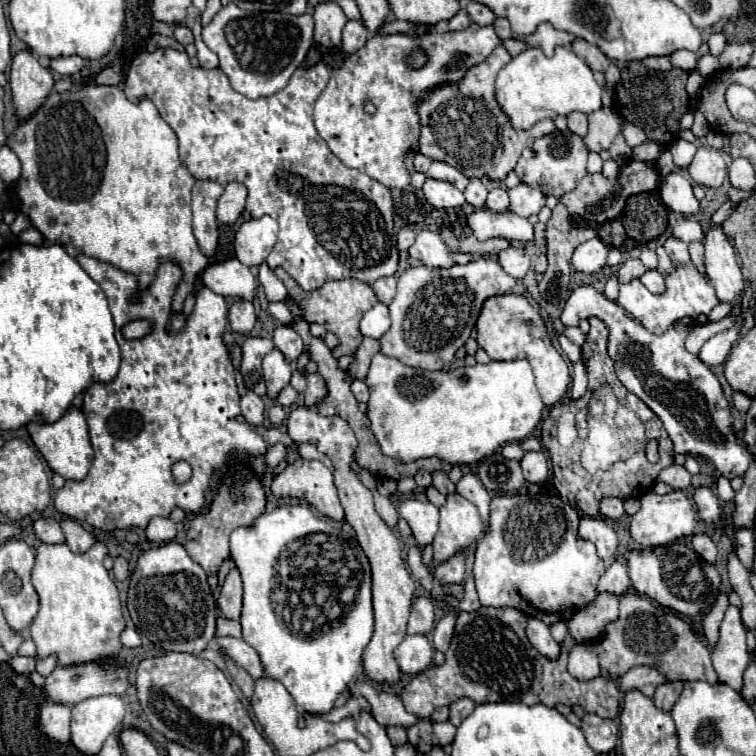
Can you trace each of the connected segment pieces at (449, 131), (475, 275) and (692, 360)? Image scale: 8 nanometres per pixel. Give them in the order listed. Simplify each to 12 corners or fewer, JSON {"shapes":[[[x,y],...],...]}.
{"shapes":[[[498,45],[418,109],[422,155],[504,181],[556,131],[512,129],[494,99],[512,57]],[[496,257],[410,267],[380,351],[438,371],[484,301],[516,279]],[[594,287],[560,321],[600,317],[618,379],[660,417],[674,453],[742,477],[730,399],[684,349],[694,317],[664,335]]]}

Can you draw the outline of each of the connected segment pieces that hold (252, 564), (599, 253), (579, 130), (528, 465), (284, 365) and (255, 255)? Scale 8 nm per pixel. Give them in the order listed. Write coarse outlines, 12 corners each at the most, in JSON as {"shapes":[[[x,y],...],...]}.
{"shapes":[[[310,505],[230,535],[242,639],[330,713],[374,631],[370,565]],[[598,237],[574,249],[572,265],[582,273],[606,267],[608,247]],[[584,113],[568,115],[568,129],[580,137],[588,131]],[[540,451],[524,455],[522,471],[530,483],[548,477],[548,461]],[[274,349],[264,357],[268,397],[290,383],[290,363]],[[264,215],[244,221],[234,237],[240,263],[258,267],[278,235]]]}

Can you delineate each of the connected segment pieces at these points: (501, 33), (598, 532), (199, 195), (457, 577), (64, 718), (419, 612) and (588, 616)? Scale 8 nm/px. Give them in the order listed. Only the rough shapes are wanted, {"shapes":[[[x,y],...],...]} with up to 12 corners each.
{"shapes":[[[508,19],[494,21],[494,31],[502,41],[514,37]],[[582,517],[578,535],[614,561],[618,539],[600,517]],[[216,181],[192,187],[194,235],[204,253],[218,245],[216,201]],[[454,555],[434,569],[442,585],[456,585],[466,575],[466,555]],[[44,703],[40,725],[56,743],[70,741],[70,705]],[[418,597],[412,605],[408,635],[434,629],[434,601]],[[598,593],[568,619],[576,641],[596,639],[618,617],[618,597]]]}

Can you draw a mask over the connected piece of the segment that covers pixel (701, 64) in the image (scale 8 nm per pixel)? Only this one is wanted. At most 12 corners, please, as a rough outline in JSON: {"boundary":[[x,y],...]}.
{"boundary":[[711,54],[700,58],[696,70],[705,78],[720,69],[719,58]]}

